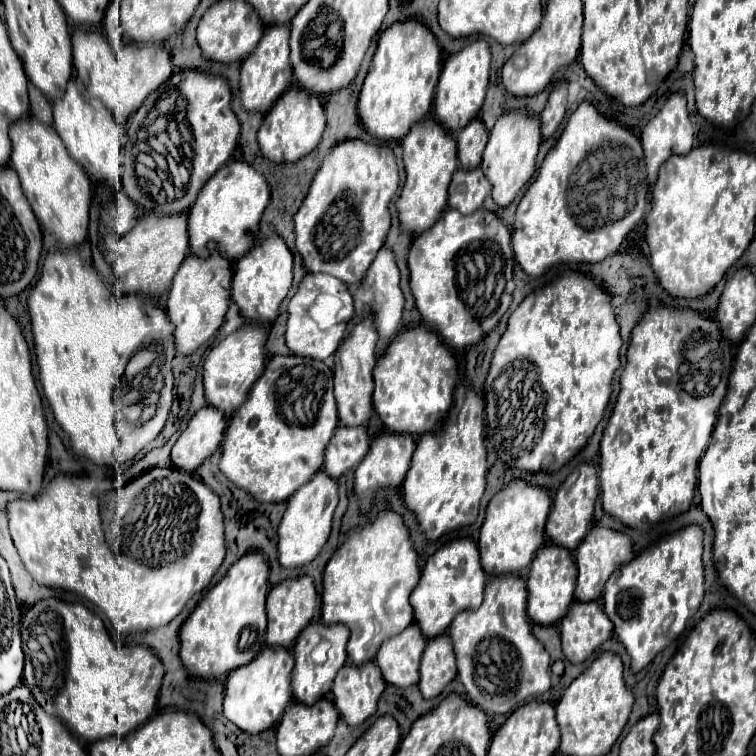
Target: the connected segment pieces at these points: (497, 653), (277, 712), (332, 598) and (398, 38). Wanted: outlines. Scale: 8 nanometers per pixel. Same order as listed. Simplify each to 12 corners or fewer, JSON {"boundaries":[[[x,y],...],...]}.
{"boundaries":[[[494,576],[446,632],[466,698],[506,714],[552,686],[526,582]],[[264,648],[226,678],[224,716],[274,728],[292,700],[292,652]],[[400,514],[346,536],[322,620],[372,662],[412,624],[418,554]],[[418,20],[380,34],[358,116],[402,140],[434,100],[440,48]]]}

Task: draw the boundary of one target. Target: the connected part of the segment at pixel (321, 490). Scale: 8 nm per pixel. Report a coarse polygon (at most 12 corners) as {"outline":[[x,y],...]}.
{"outline":[[318,472],[290,496],[278,562],[312,562],[332,530],[338,484]]}

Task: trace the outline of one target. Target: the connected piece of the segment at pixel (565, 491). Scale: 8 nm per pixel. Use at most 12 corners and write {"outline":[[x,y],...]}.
{"outline":[[598,470],[566,478],[546,522],[548,540],[576,550],[598,498]]}

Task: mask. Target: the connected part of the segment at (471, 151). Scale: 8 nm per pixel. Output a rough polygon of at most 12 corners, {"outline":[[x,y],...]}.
{"outline":[[482,120],[462,128],[458,142],[460,168],[480,166],[488,142]]}

